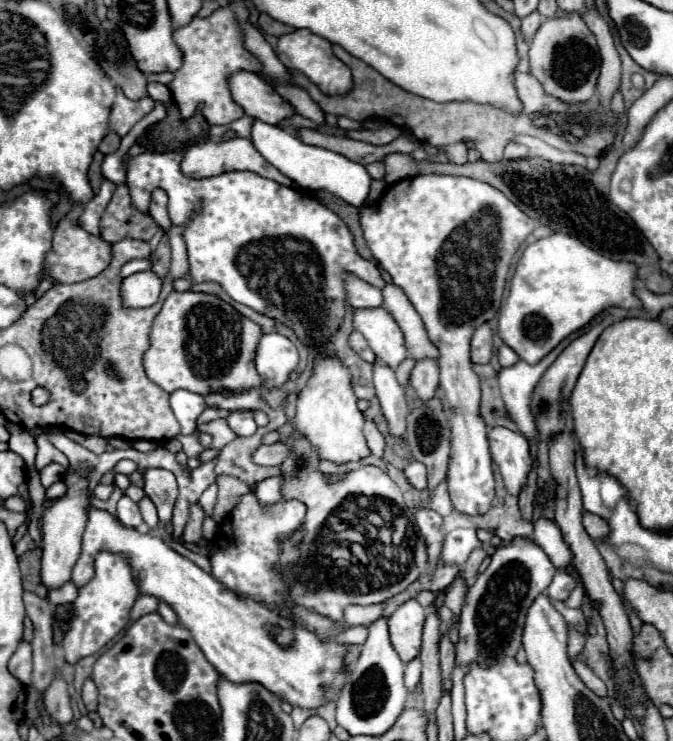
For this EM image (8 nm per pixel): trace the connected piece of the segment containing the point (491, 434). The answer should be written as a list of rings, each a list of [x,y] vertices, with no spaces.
[[[494,426],[488,430],[488,444],[492,460],[498,464],[504,478],[506,490],[518,496],[528,484],[528,472],[532,470],[528,438],[504,426]]]

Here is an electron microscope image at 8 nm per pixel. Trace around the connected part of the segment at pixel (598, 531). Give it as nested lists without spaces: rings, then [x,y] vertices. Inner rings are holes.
[[[584,512],[584,528],[586,532],[592,536],[592,538],[600,538],[604,540],[608,536],[608,524],[604,518],[596,516],[596,514],[590,514],[590,512]]]

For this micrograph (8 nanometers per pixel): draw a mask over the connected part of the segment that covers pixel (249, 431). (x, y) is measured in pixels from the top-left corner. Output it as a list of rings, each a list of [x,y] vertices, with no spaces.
[[[242,410],[242,412],[232,412],[228,418],[230,428],[238,436],[252,436],[256,432],[256,422],[254,422],[254,410]]]

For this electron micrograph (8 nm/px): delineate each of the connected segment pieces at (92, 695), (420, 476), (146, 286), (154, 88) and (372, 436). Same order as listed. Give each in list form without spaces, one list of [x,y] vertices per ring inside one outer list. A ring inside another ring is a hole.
[[[90,678],[84,682],[82,700],[84,700],[88,712],[94,712],[94,710],[96,710],[96,706],[98,706],[98,690],[96,690],[96,684],[94,684]]]
[[[412,460],[406,468],[404,468],[404,474],[408,478],[408,482],[416,488],[416,490],[424,490],[428,486],[428,480],[426,480],[426,466],[422,462],[416,462]]]
[[[144,270],[144,272],[132,274],[122,282],[124,306],[130,306],[130,308],[152,306],[158,300],[160,290],[162,290],[162,278],[156,272]]]
[[[148,82],[148,94],[150,94],[152,100],[160,100],[160,102],[166,104],[166,106],[172,104],[172,94],[170,94],[170,90],[168,90],[164,84]]]
[[[366,420],[364,424],[364,436],[366,436],[366,444],[370,448],[370,454],[376,456],[376,458],[382,458],[384,456],[384,436],[380,434],[380,430],[376,428],[376,424],[372,420]]]

